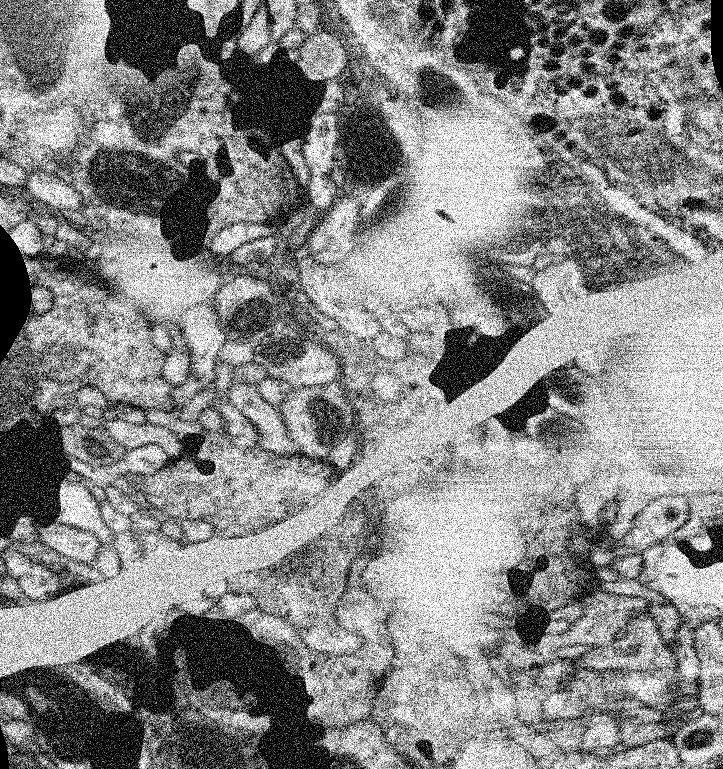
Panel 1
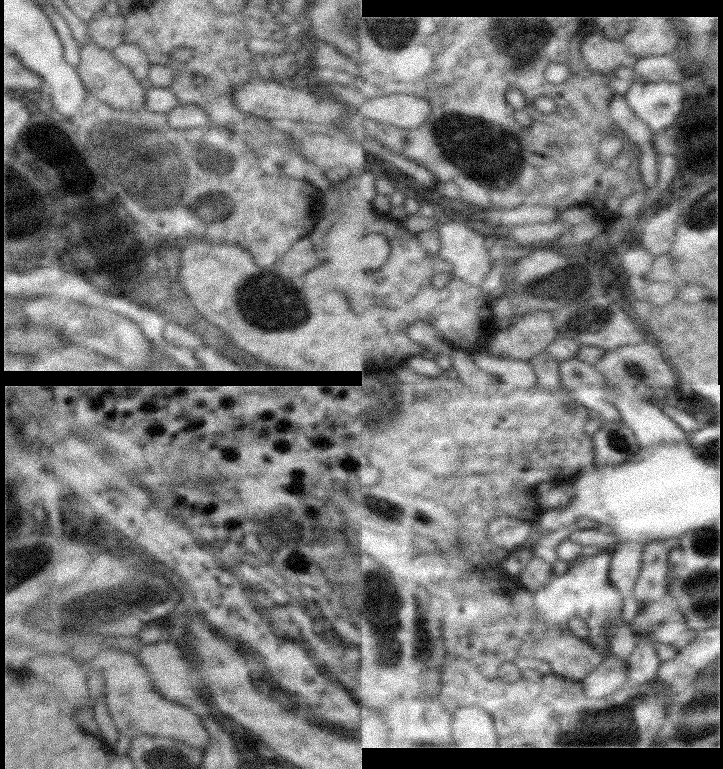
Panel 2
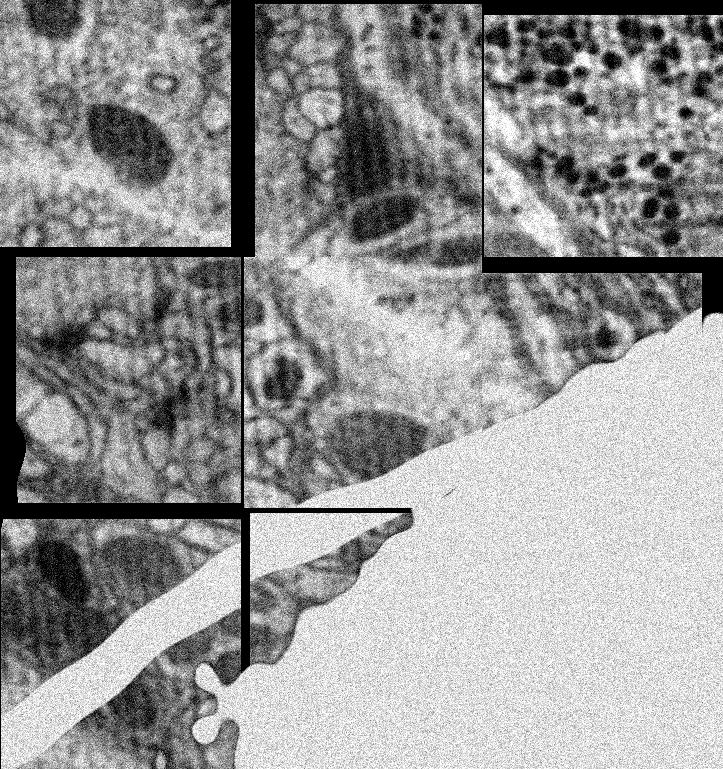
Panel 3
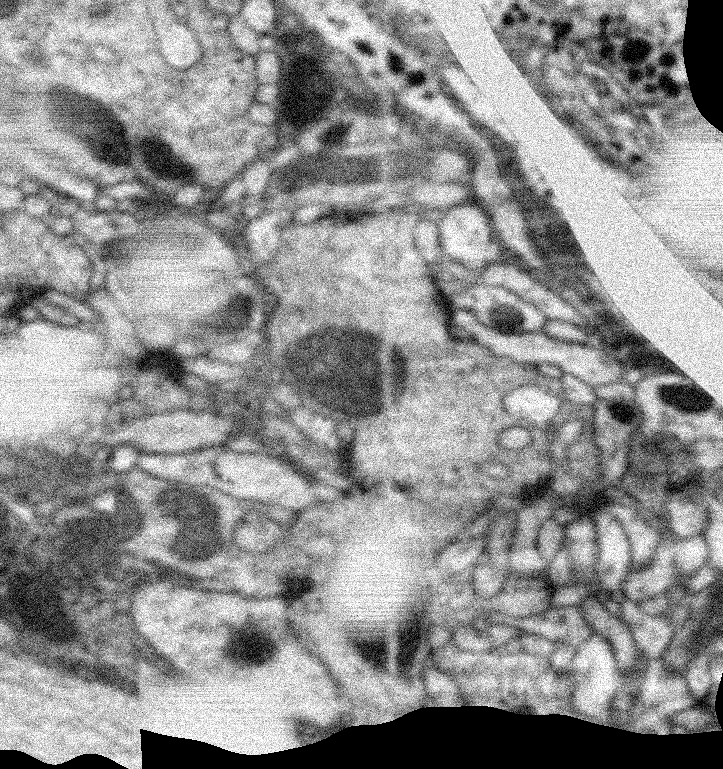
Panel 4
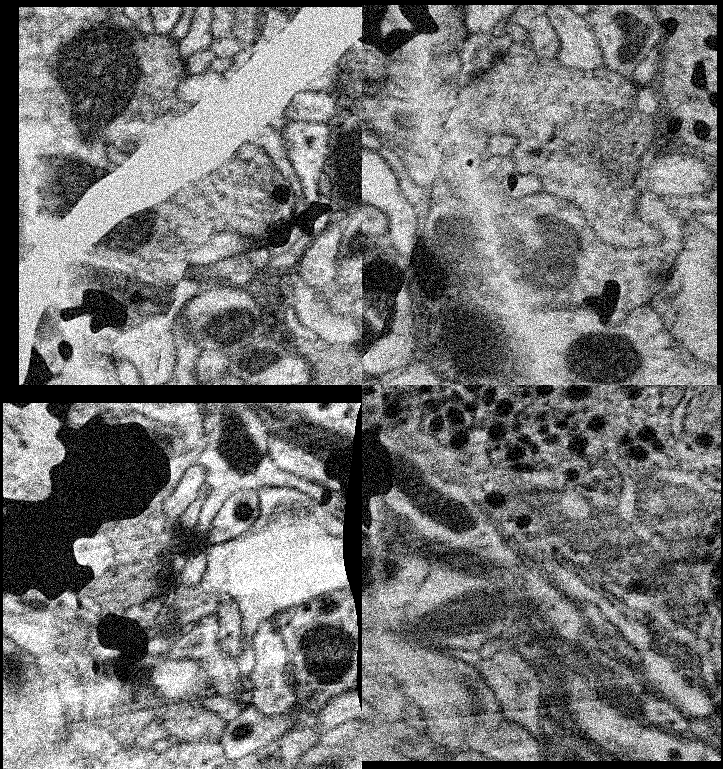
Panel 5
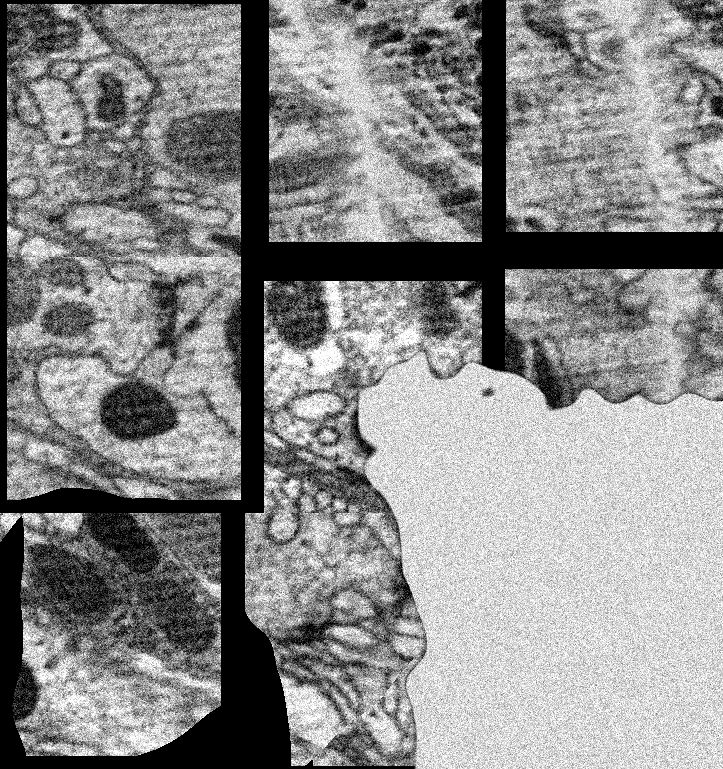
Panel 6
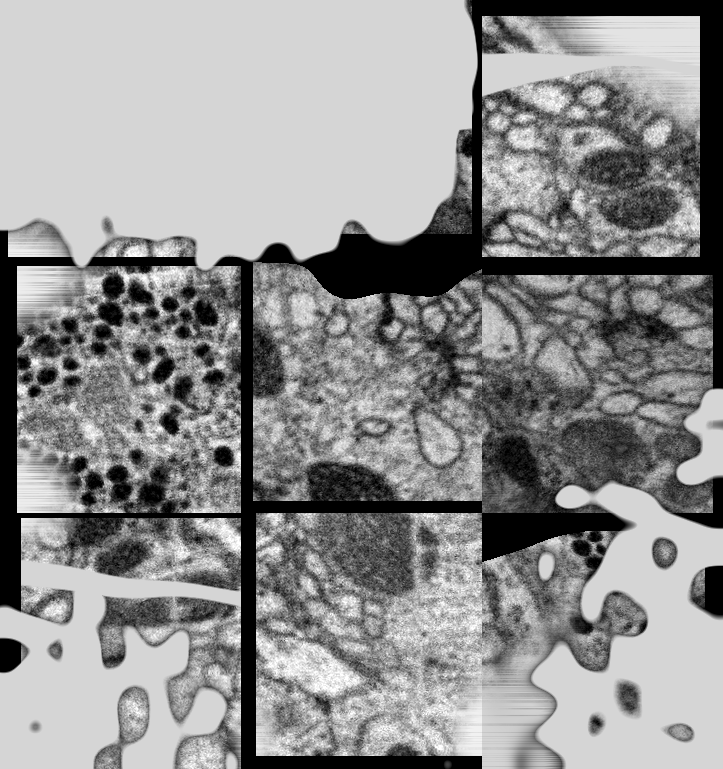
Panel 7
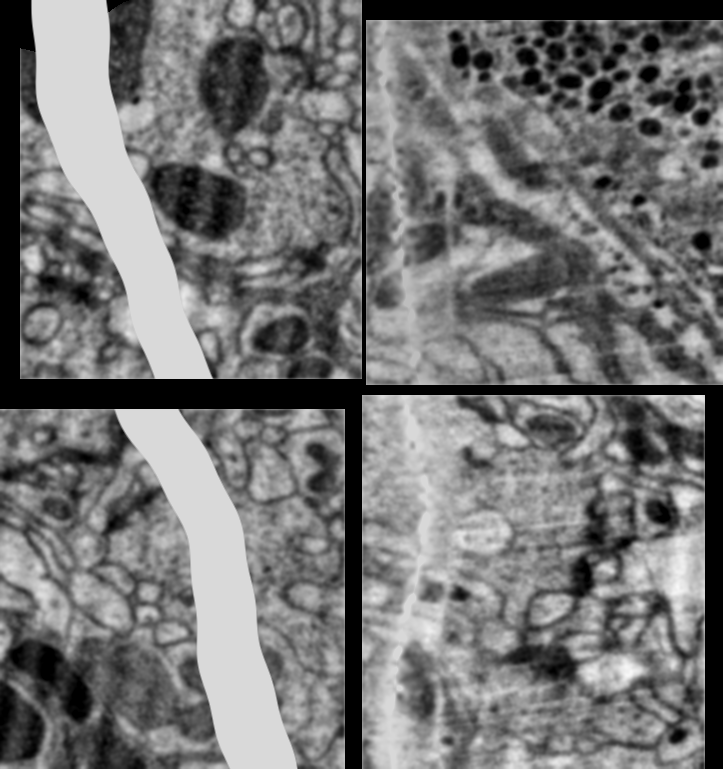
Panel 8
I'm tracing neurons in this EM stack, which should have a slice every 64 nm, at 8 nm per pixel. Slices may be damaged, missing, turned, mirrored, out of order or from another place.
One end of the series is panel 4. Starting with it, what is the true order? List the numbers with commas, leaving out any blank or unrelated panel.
4, 7, 3, 6, 2, 8, 5, 1

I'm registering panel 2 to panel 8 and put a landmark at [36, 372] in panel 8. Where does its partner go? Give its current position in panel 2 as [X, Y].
[369, 298]

